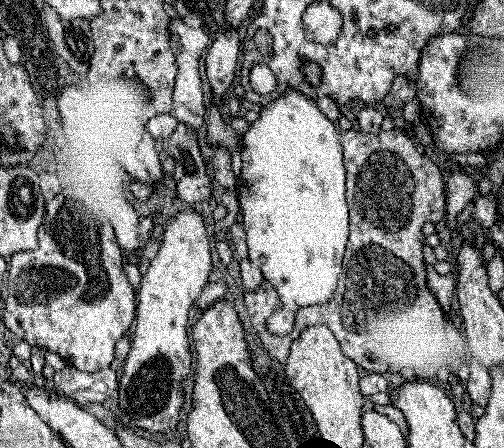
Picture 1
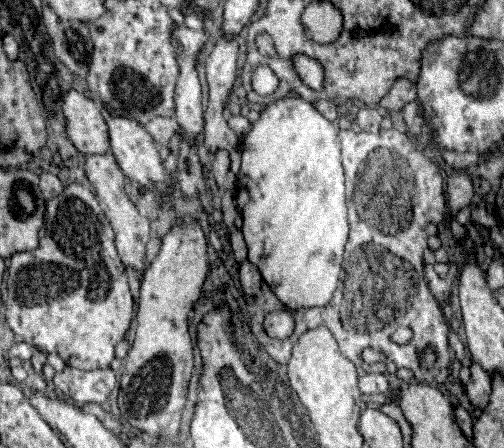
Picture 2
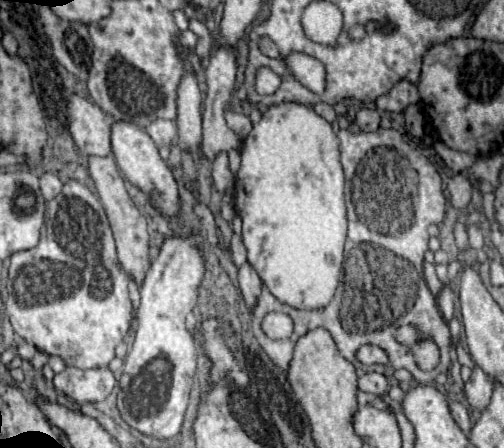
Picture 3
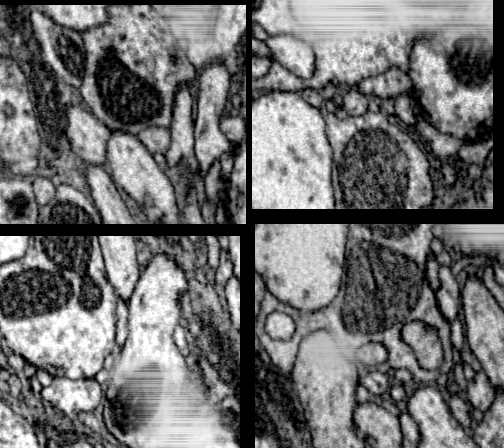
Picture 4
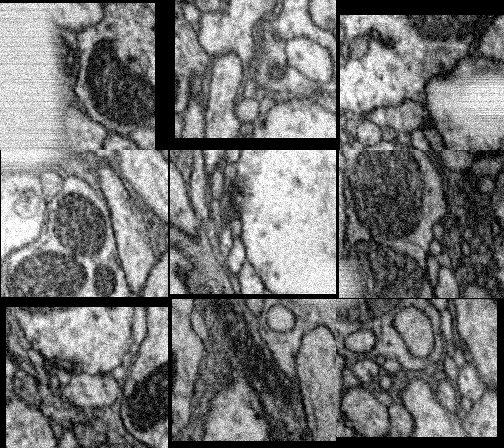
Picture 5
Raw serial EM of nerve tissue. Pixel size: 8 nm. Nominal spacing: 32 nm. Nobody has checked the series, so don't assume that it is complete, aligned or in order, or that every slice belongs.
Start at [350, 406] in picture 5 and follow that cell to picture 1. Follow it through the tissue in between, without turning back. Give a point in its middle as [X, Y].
[387, 441]

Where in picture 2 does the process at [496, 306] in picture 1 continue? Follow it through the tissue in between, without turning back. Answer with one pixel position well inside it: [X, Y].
[490, 332]

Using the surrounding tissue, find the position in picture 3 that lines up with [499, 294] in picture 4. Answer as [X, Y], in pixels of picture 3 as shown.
[496, 294]

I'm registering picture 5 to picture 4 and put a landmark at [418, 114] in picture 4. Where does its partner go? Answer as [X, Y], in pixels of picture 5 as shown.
[432, 145]

